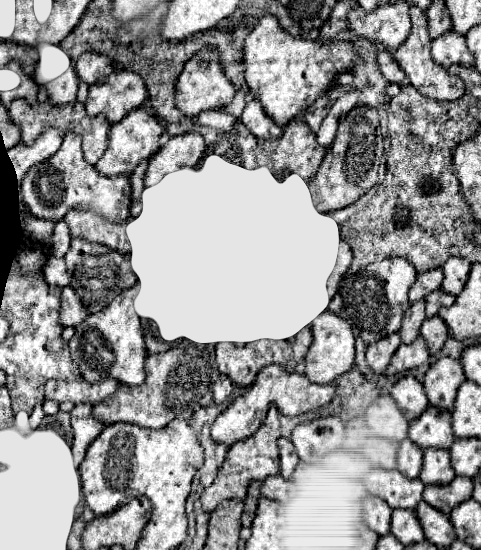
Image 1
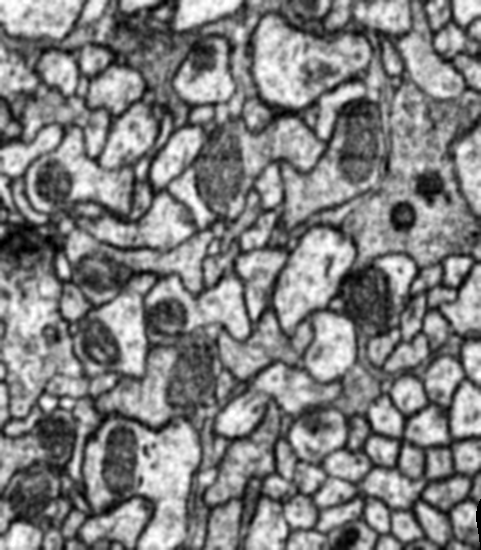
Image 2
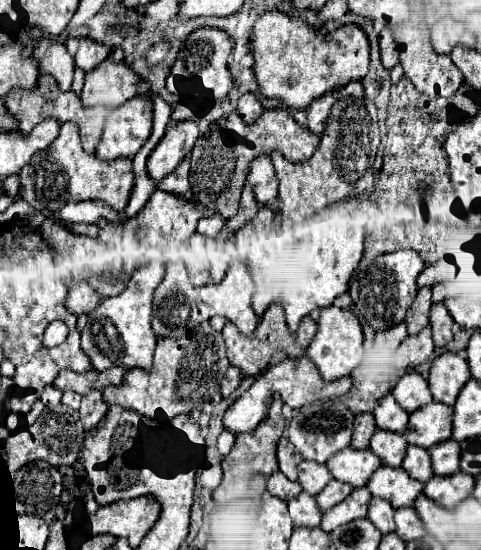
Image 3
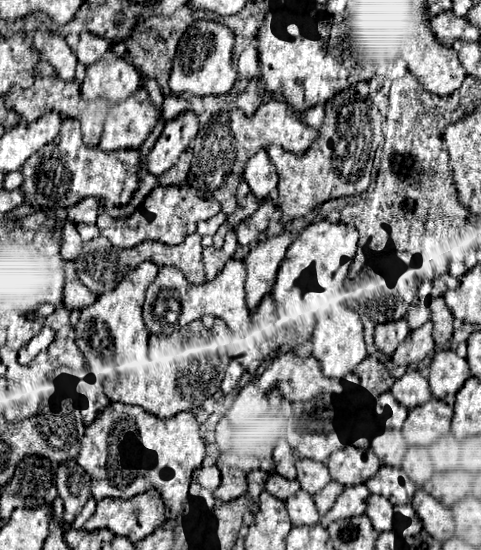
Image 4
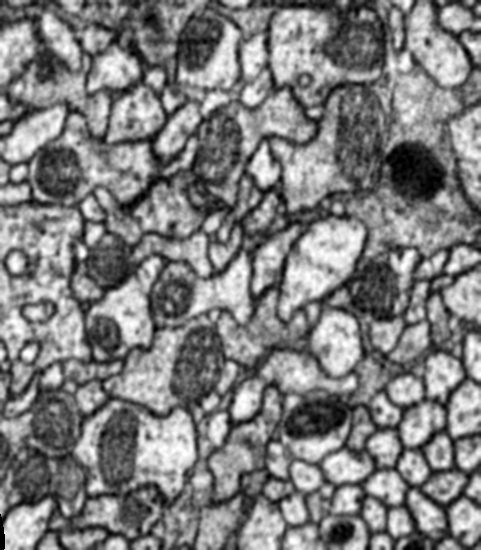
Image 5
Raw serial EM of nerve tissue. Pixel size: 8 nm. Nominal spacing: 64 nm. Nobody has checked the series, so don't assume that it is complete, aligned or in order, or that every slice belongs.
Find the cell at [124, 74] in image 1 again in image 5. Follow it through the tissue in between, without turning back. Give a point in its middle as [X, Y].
[119, 69]

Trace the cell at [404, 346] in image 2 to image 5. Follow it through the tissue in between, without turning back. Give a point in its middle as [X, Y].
[414, 341]

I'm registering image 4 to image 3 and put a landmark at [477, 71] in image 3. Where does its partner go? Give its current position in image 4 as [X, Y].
[477, 72]

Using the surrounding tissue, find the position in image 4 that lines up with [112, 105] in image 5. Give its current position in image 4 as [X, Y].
[107, 107]

